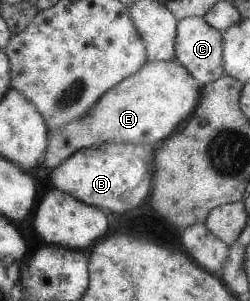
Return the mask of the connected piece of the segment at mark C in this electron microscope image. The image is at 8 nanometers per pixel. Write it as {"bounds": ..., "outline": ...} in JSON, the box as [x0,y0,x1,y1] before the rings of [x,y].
{"bounds":[177,17,226,84],"outline":[[[204,17],[183,18],[177,28],[177,61],[201,84],[209,84],[226,75],[224,32],[213,28]]]}

